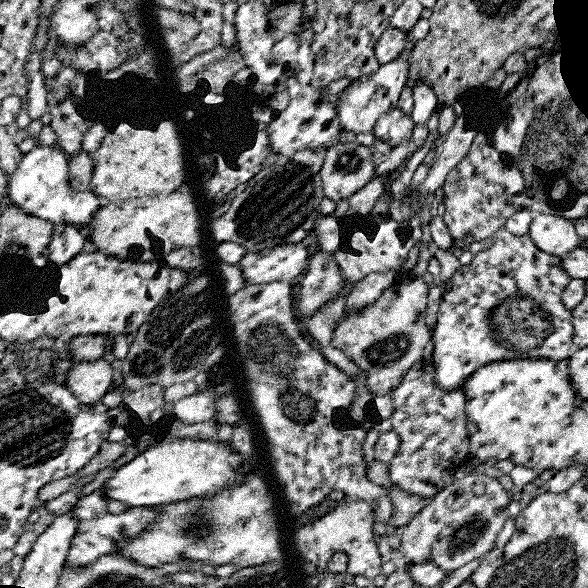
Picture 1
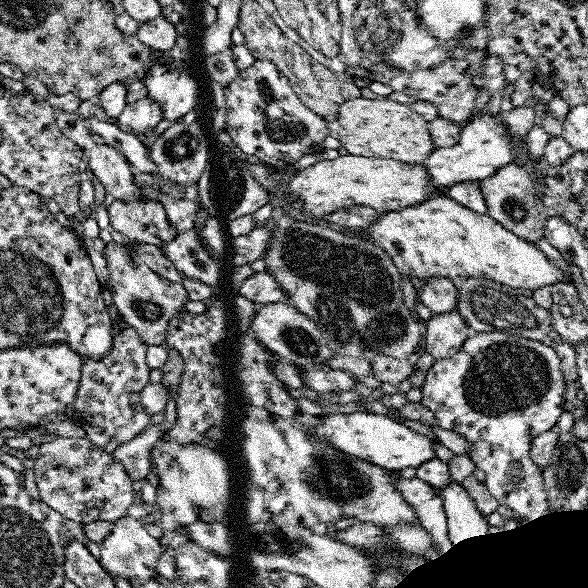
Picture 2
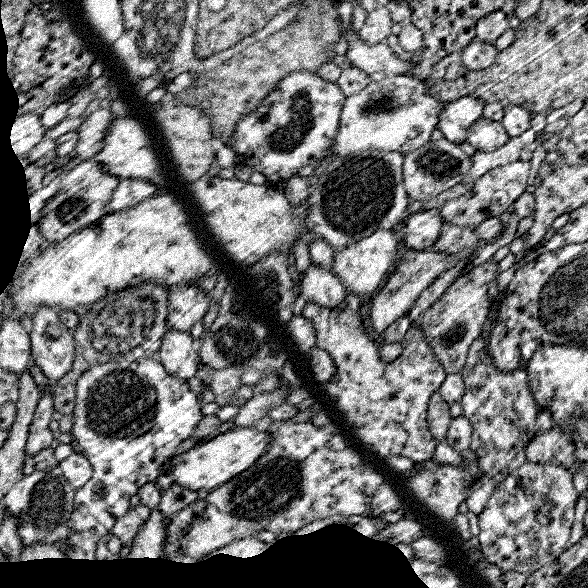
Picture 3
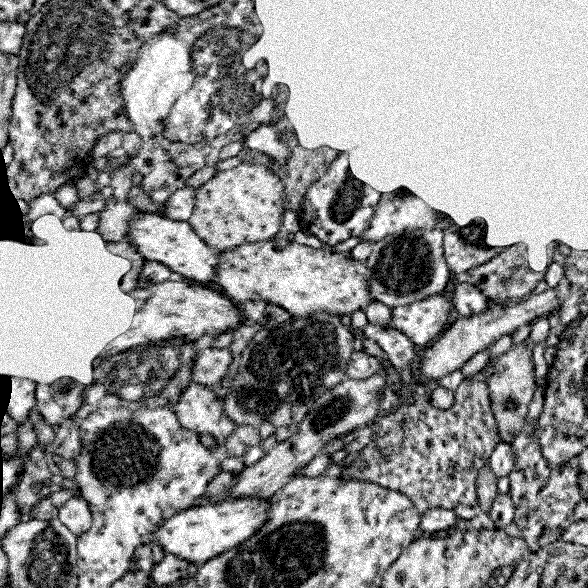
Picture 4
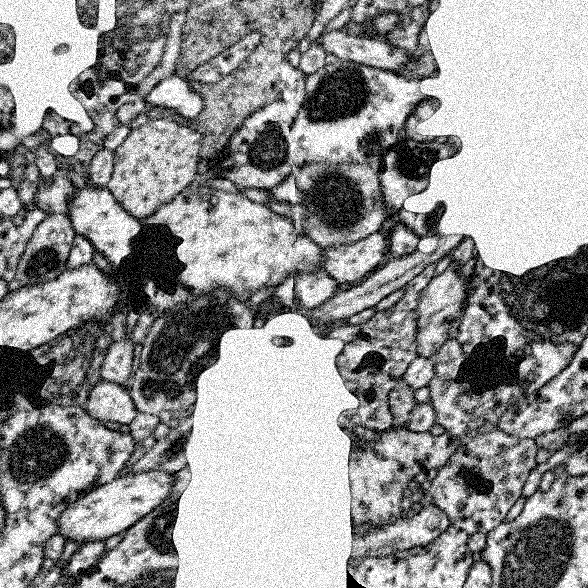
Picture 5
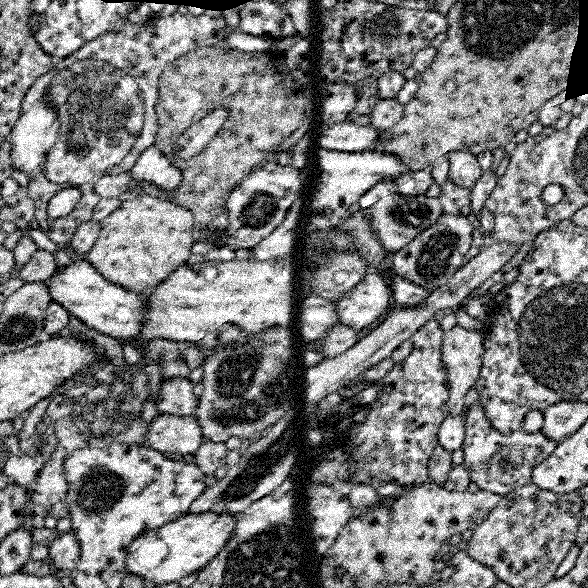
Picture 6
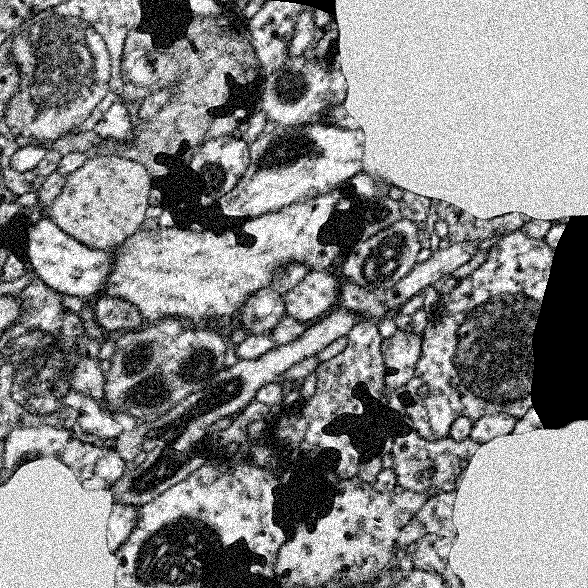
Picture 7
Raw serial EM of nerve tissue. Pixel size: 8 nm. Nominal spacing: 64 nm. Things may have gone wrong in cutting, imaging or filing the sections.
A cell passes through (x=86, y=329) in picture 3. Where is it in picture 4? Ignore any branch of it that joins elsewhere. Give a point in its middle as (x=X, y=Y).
(x=153, y=374)

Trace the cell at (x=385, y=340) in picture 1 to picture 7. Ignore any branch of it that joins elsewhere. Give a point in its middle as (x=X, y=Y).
(x=401, y=355)

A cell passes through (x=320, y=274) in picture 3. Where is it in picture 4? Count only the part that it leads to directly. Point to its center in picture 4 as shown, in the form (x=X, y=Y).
(x=398, y=351)

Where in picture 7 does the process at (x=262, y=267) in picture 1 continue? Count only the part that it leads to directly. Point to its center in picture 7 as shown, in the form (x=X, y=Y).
(x=313, y=299)

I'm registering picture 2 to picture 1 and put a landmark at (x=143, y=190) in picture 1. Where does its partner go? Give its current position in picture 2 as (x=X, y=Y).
(x=386, y=153)

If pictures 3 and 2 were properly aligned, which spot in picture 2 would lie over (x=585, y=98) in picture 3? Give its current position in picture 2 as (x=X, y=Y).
(x=39, y=88)

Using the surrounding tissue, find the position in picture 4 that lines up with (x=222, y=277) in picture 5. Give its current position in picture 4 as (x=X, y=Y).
(x=319, y=309)

